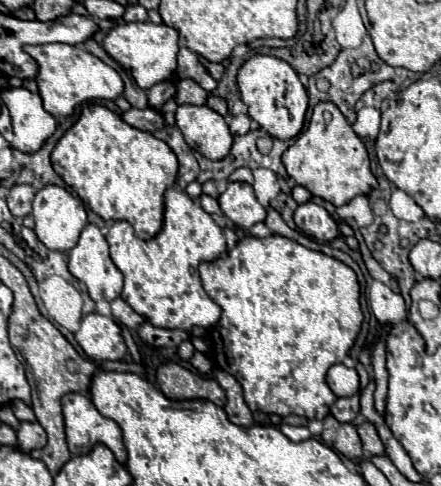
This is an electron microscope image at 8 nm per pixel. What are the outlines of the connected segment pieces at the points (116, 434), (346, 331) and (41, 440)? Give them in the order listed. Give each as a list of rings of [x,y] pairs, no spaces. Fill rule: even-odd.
[[[67,393],[61,399],[62,412],[64,417],[65,431],[67,431],[67,443],[69,443],[69,451],[73,455],[87,455],[95,445],[105,445],[107,449],[113,451],[115,459],[125,465],[127,461],[127,451],[123,445],[123,437],[119,431],[119,425],[113,419],[103,417],[97,407],[93,405],[91,397],[83,395],[83,393]]]
[[[271,235],[265,239],[243,237],[227,257],[219,257],[213,263],[201,263],[199,273],[207,295],[223,309],[221,319],[211,331],[219,335],[209,335],[215,363],[237,377],[249,409],[283,417],[293,413],[303,415],[309,421],[323,421],[325,415],[329,415],[331,405],[337,401],[325,381],[327,369],[347,357],[363,321],[355,271],[329,255],[299,245],[293,239]]]
[[[21,423],[21,429],[17,431],[17,451],[31,453],[33,449],[45,447],[45,431],[39,427],[39,423]]]

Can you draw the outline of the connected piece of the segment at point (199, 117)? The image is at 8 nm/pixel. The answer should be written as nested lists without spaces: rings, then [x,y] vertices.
[[[179,105],[177,127],[187,145],[211,161],[225,159],[233,145],[233,135],[225,119],[207,105]]]

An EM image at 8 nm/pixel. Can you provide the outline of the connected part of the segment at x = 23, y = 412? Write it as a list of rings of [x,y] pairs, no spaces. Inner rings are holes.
[[[15,401],[15,403],[11,405],[11,409],[13,409],[13,413],[15,413],[15,417],[17,417],[19,421],[35,421],[35,413],[33,413],[33,409],[27,407],[25,403]]]

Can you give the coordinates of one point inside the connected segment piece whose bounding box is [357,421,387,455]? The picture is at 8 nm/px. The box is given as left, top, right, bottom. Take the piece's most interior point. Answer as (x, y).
(372, 444)

